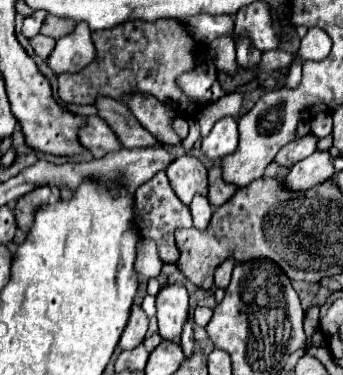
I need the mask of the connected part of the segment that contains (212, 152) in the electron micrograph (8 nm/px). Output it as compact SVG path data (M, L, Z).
M222 118L214 124L212 132L202 138L202 152L208 160L224 160L226 156L234 154L238 148L238 124L236 118Z

